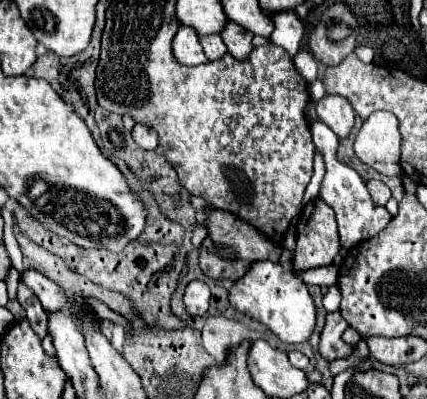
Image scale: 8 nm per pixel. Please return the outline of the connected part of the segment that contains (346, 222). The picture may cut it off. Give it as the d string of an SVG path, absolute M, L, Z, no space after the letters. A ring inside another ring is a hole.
M315 120L311 124L311 132L313 132L313 144L315 148L321 152L323 156L323 162L325 162L325 178L321 182L321 192L319 196L335 210L337 214L337 224L339 224L339 236L341 236L341 244L345 248L351 248L367 238L373 238L377 236L389 222L391 222L391 214L387 212L387 208L381 208L381 206L375 206L369 198L369 192L367 192L367 186L365 182L361 180L361 176L349 168L347 164L339 162L337 160L337 146L339 146L339 140L337 136L333 134L331 128L327 128L321 120Z

